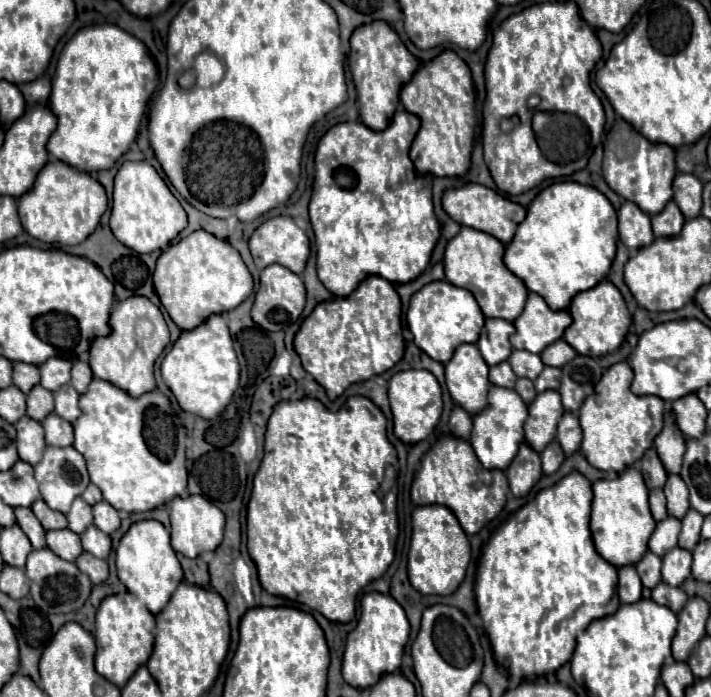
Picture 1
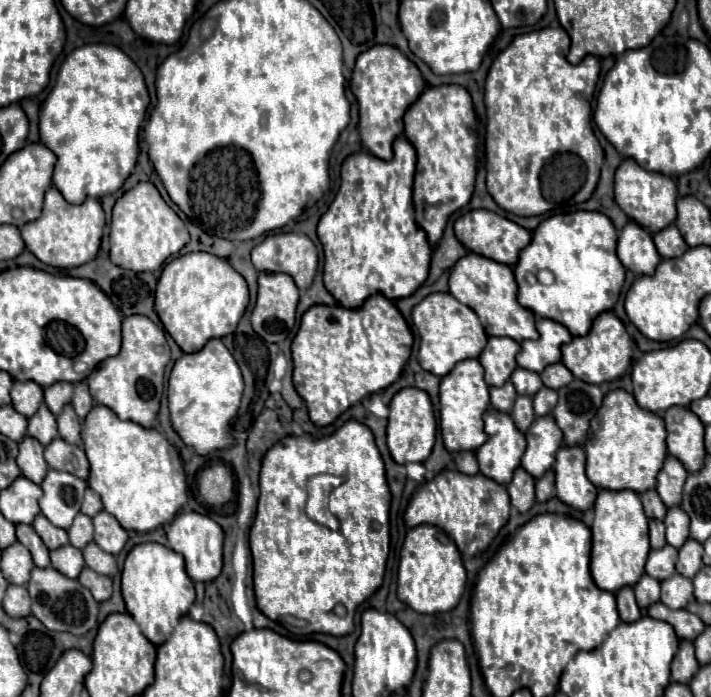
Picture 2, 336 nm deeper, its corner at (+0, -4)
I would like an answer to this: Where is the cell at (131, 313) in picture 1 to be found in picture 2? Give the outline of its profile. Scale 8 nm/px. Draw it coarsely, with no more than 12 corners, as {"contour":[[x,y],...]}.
{"contour":[[146,316],[86,378],[96,404],[158,428],[170,348]]}

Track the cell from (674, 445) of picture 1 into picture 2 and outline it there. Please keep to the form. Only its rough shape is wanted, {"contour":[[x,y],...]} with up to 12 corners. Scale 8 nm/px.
{"contour":[[674,456],[664,460],[656,492],[666,508],[680,506],[686,468]]}

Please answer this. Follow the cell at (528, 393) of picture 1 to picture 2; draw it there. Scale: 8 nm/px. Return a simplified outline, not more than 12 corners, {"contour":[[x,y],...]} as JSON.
{"contour":[[518,396],[512,420],[520,432],[534,422],[532,398]]}

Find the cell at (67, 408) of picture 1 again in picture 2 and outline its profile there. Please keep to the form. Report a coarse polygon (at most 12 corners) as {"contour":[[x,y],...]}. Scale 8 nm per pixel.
{"contour":[[72,406],[56,418],[62,440],[82,446],[80,420]]}

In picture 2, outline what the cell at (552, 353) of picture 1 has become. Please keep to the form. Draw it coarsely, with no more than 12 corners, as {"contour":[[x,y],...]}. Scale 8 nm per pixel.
{"contour":[[562,362],[540,374],[552,390],[568,386],[574,376]]}

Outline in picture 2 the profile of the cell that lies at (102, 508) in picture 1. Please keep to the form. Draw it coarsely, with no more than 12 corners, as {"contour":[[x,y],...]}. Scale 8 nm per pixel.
{"contour":[[108,512],[92,518],[94,542],[118,554],[128,532]]}

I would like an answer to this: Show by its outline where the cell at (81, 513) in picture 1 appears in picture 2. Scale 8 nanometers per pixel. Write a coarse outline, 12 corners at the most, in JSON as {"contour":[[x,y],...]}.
{"contour":[[78,514],[68,528],[70,544],[84,548],[92,542],[92,518]]}

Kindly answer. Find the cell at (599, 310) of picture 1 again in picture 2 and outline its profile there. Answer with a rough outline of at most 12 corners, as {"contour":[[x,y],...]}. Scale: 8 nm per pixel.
{"contour":[[614,312],[564,346],[562,364],[582,382],[624,376],[634,344]]}

